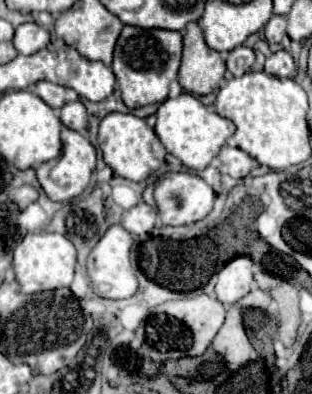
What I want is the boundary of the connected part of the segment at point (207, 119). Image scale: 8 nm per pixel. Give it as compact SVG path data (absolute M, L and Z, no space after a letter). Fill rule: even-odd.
M183 92L177 98L169 98L163 104L159 104L157 110L157 124L155 132L169 154L177 156L187 168L201 170L209 166L209 162L219 154L225 140L235 132L235 124L217 112L211 112L207 106L203 106L193 94Z

